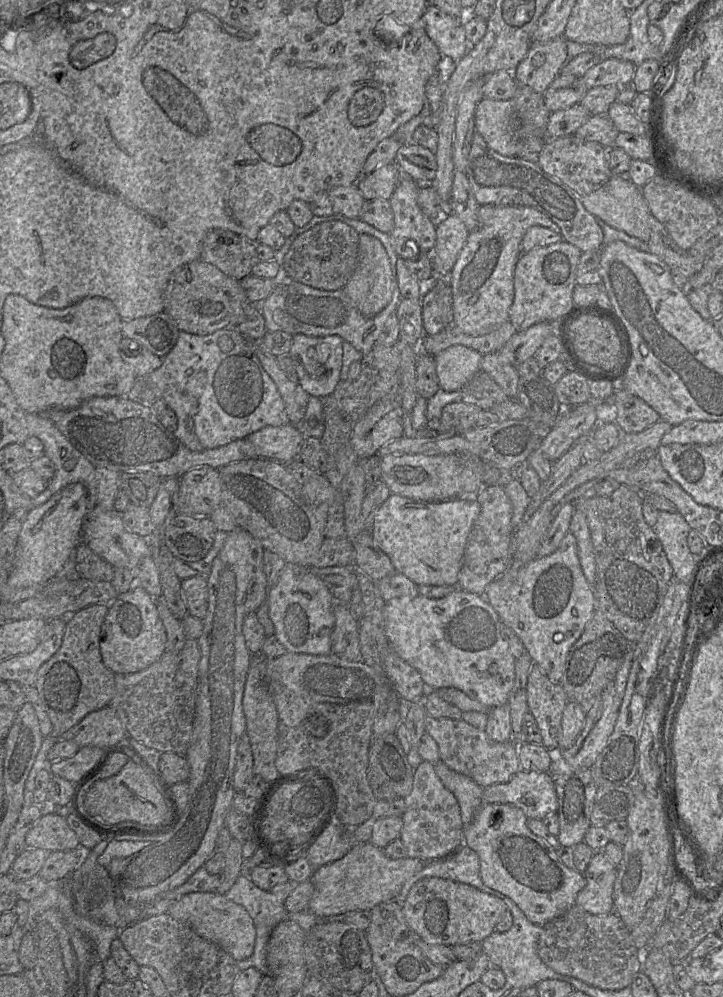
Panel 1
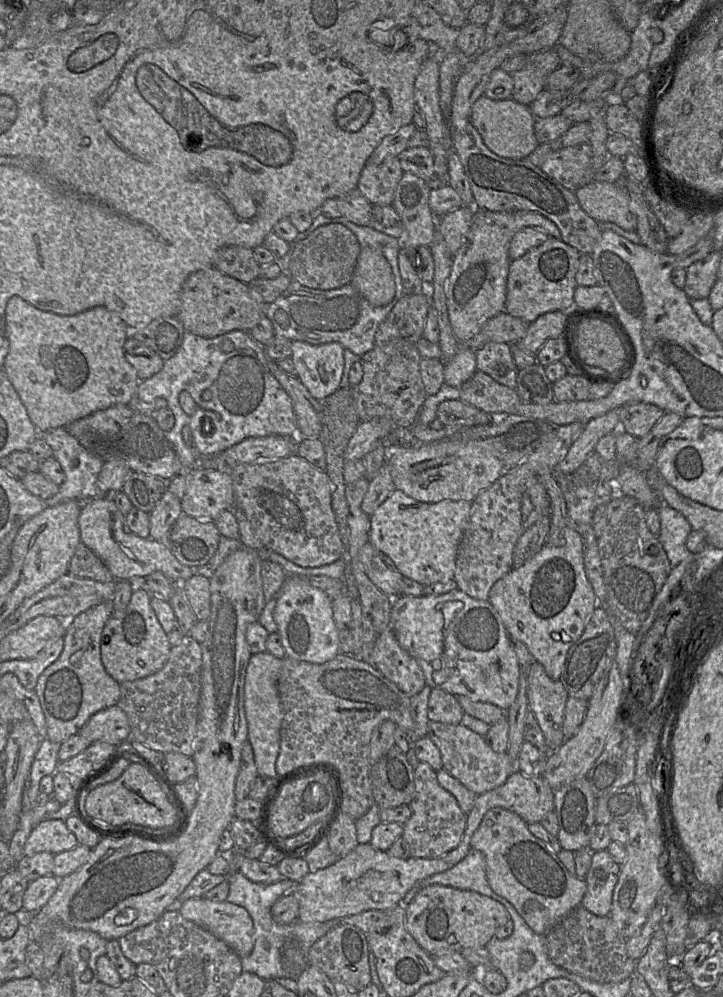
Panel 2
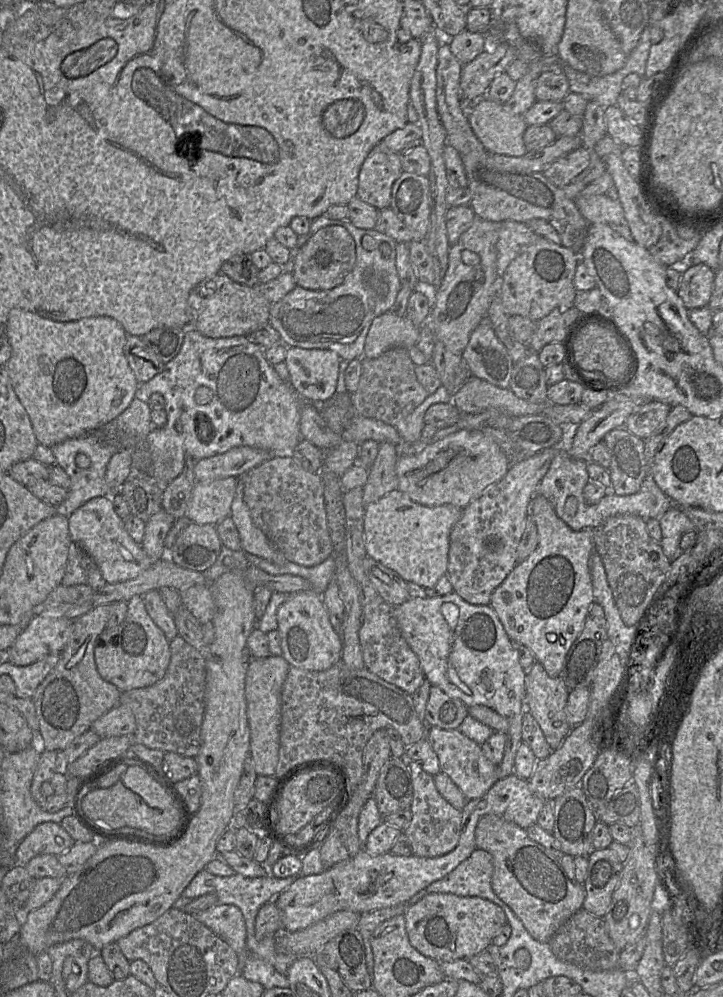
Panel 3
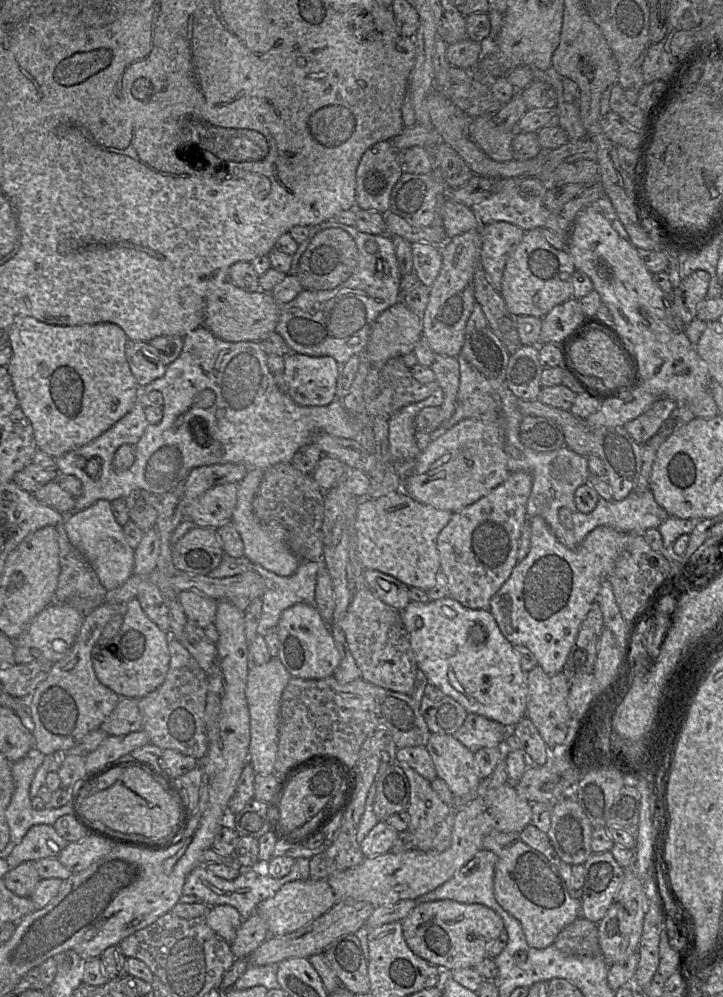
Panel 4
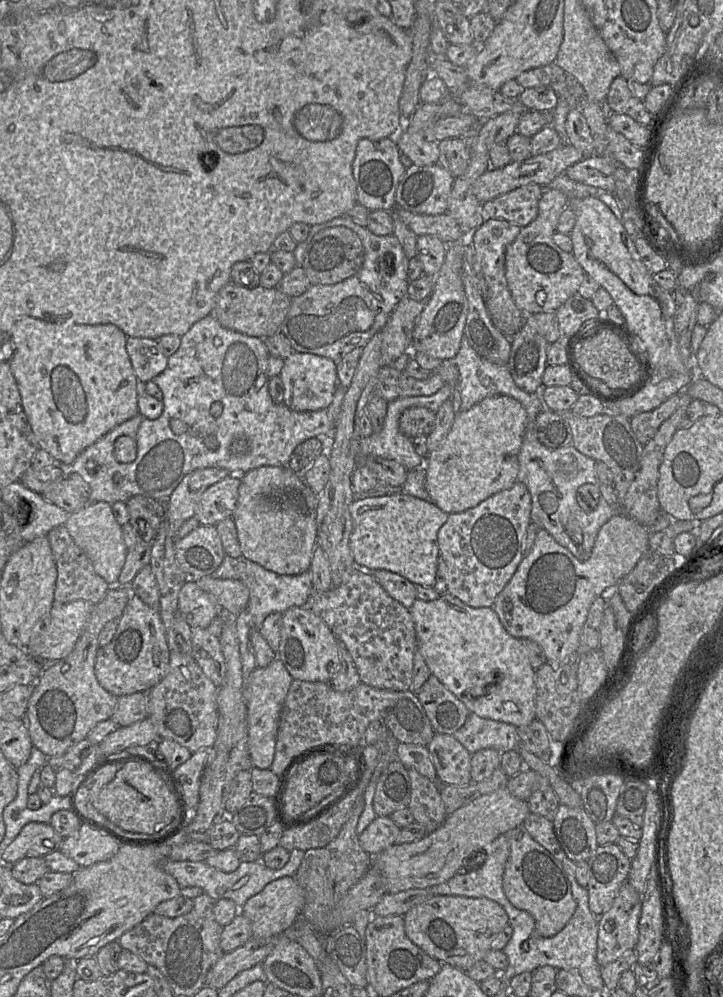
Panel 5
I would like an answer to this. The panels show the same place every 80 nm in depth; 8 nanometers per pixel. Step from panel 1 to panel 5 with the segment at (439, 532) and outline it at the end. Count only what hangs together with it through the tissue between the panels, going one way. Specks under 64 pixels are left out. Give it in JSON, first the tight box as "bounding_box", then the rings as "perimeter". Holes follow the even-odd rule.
{"bounding_box":[349,492,448,587],"perimeter":[[[402,492],[380,497],[357,498],[349,506],[352,532],[349,547],[356,567],[385,570],[402,576],[415,586],[433,587],[439,549],[437,533],[448,514],[431,501]]]}

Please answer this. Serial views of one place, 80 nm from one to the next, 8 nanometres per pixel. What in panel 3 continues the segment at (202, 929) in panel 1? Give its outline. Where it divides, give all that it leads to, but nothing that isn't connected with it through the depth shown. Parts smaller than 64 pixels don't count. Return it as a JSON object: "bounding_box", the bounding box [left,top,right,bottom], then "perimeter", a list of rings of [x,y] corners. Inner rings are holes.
{"bounding_box":[193,904,247,957],"perimeter":[[[217,904],[193,915],[224,939],[241,957],[245,955],[247,930],[241,910],[233,904]]]}

